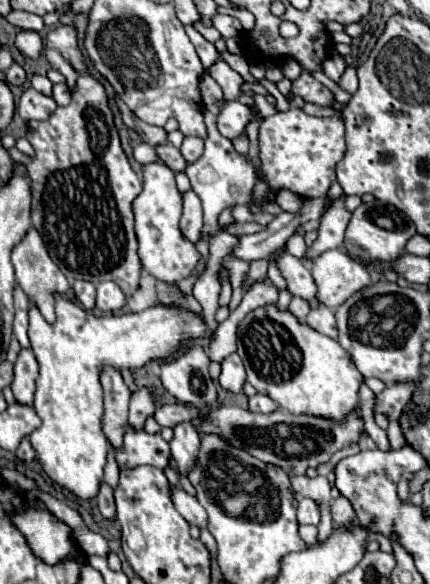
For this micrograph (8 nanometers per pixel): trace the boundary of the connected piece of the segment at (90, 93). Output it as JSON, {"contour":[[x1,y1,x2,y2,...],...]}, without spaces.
{"contour":[[61,26,49,32,47,48,59,50,73,64,79,78,69,106,57,108,43,122,27,124,27,140,35,148,35,158,27,162,33,182,31,222,41,232,51,260,69,282,87,280,99,284,113,280,131,298,141,278,141,260,133,230,133,200,141,194,143,182,131,170,121,150,103,84,85,74,75,30]]}

